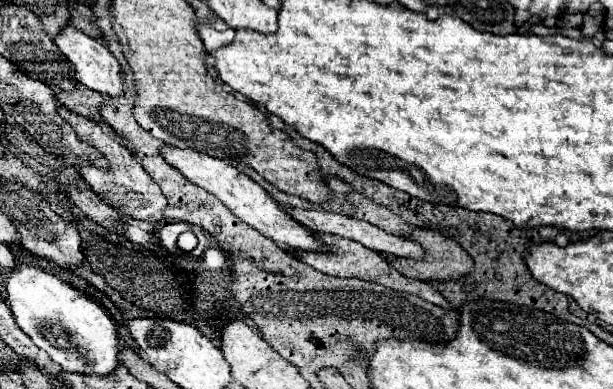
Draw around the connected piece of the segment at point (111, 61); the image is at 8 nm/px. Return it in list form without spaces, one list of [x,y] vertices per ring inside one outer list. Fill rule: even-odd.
[[[73,26],[65,28],[59,36],[55,36],[55,44],[69,58],[69,62],[75,66],[77,80],[83,82],[87,88],[91,88],[91,90],[95,90],[103,96],[111,96],[111,98],[117,98],[117,96],[125,94],[125,82],[123,82],[121,66],[105,44],[101,44],[99,40],[83,34],[81,30],[77,30]]]

